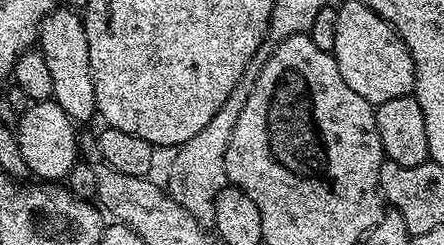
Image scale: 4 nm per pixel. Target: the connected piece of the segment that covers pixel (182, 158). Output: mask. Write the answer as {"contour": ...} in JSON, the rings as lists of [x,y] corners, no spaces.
{"contour":[[[265,47],[255,51],[255,55],[251,59],[251,63],[247,63],[239,83],[235,83],[235,91],[231,91],[231,95],[227,95],[227,100],[223,102],[223,107],[219,107],[219,111],[215,111],[211,123],[207,123],[207,127],[203,127],[203,131],[199,131],[199,135],[195,135],[195,139],[191,139],[174,152],[177,154],[174,155],[173,162],[169,165],[167,191],[173,196],[175,203],[179,203],[203,226],[212,226],[215,219],[215,201],[219,191],[225,189],[229,179],[225,156],[231,139],[231,131],[235,131],[235,123],[239,123],[239,111],[243,111],[243,107],[247,103],[247,95],[251,95],[251,87],[255,87],[255,79],[269,55],[270,50]]]}

